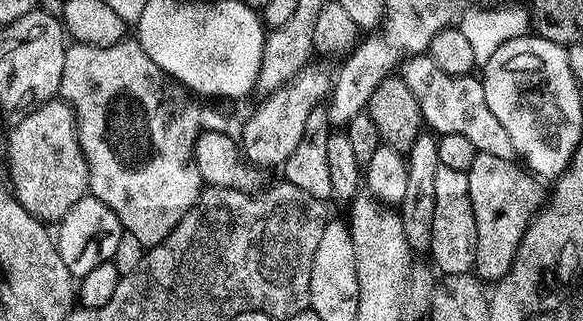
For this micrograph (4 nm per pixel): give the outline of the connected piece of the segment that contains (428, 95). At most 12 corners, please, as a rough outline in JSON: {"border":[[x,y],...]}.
{"border":[[429,55],[398,67],[437,136],[515,160],[514,141],[475,74],[442,73]]}

